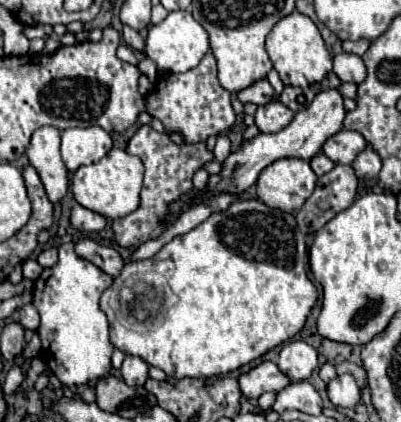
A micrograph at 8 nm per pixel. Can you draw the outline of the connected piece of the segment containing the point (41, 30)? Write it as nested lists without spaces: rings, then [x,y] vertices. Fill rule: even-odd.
[[[36,24],[36,26],[26,26],[26,28],[24,28],[24,34],[26,34],[30,40],[32,40],[32,38],[46,38],[50,32],[52,32],[52,28],[46,26],[46,24]]]

